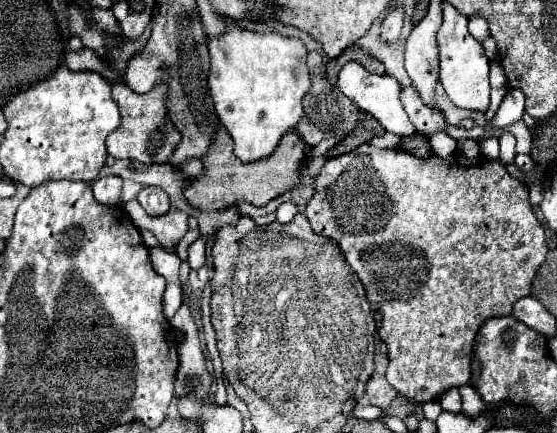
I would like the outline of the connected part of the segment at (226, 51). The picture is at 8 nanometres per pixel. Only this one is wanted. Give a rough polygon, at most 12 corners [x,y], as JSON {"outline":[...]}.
{"outline":[[230,27],[208,39],[216,115],[246,163],[302,117],[308,51]]}

